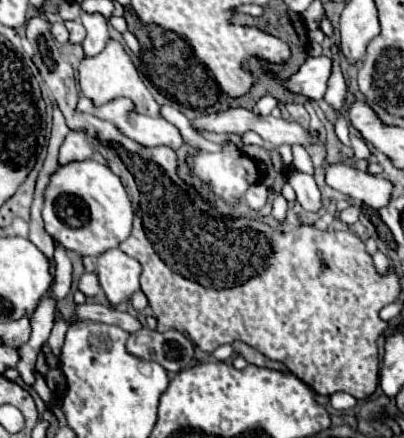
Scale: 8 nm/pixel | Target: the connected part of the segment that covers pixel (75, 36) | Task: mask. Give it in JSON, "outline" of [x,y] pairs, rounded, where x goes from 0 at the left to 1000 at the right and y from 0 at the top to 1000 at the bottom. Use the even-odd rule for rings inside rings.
{"outline":[[[171,46],[171,50],[161,50],[161,59],[166,59],[166,68],[176,73],[171,96],[181,96],[181,100],[200,100],[205,87],[210,87],[210,64],[205,64],[205,55],[200,55],[196,46]]]}

